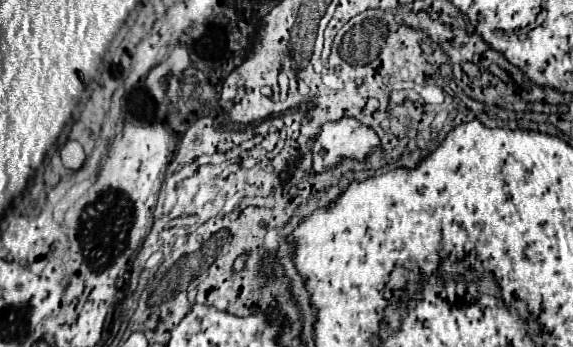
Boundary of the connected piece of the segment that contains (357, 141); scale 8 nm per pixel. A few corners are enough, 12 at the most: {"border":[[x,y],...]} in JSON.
{"border":[[355,118],[321,126],[313,174],[365,160],[379,136]]}

